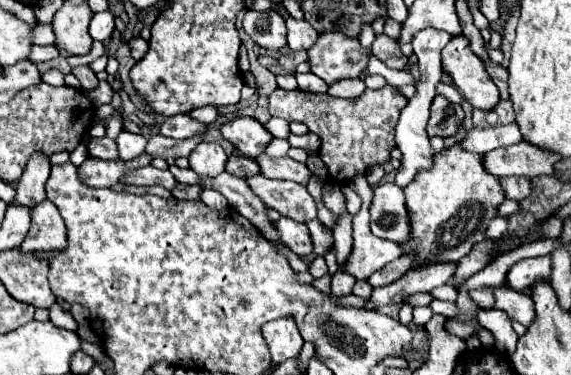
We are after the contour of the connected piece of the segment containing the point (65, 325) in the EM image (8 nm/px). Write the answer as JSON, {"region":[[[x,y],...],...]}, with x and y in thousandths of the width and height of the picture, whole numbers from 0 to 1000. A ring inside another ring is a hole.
{"region":[[[102,808],[88,819],[88,856],[91,856],[98,872],[105,872],[105,877],[133,883],[133,856],[130,856],[130,845],[126,845],[119,829],[112,829]]]}

